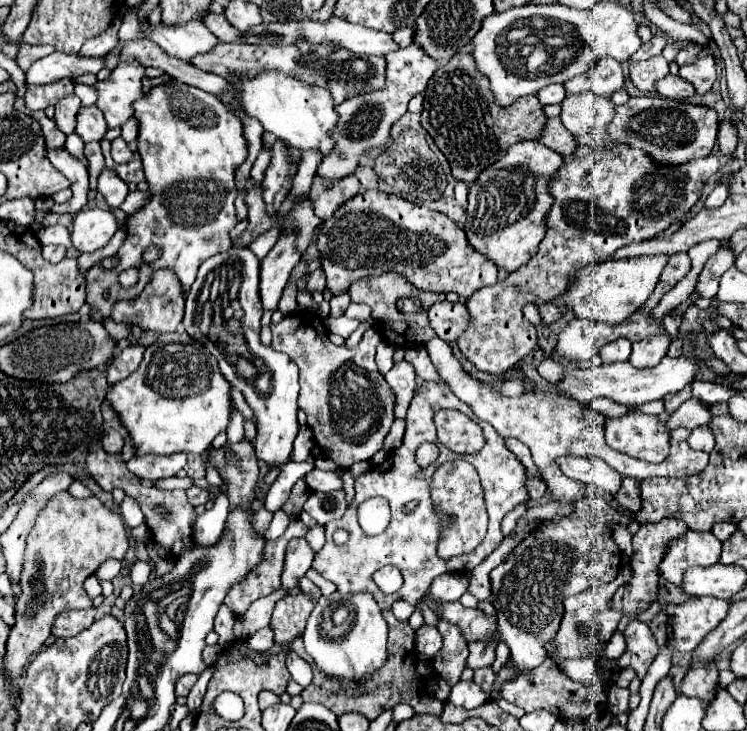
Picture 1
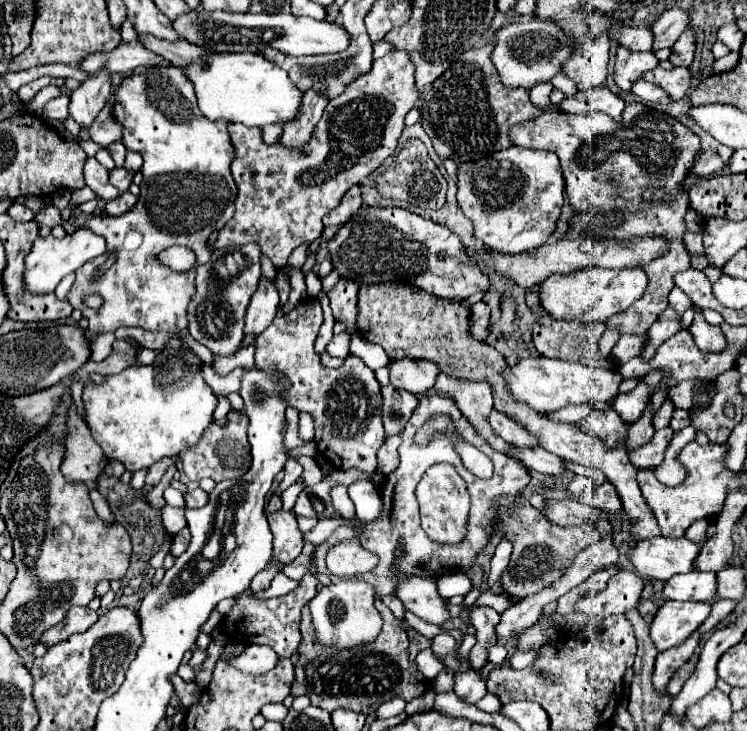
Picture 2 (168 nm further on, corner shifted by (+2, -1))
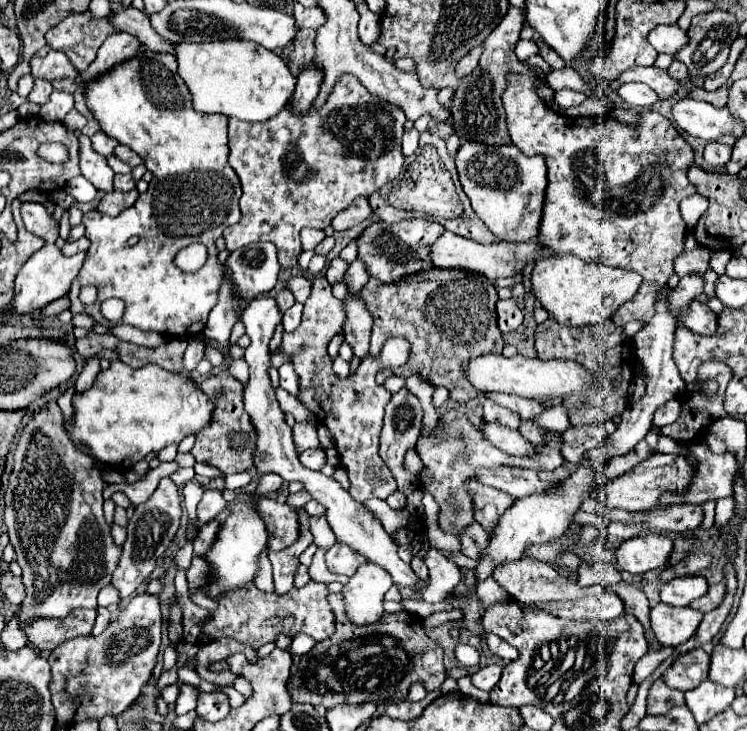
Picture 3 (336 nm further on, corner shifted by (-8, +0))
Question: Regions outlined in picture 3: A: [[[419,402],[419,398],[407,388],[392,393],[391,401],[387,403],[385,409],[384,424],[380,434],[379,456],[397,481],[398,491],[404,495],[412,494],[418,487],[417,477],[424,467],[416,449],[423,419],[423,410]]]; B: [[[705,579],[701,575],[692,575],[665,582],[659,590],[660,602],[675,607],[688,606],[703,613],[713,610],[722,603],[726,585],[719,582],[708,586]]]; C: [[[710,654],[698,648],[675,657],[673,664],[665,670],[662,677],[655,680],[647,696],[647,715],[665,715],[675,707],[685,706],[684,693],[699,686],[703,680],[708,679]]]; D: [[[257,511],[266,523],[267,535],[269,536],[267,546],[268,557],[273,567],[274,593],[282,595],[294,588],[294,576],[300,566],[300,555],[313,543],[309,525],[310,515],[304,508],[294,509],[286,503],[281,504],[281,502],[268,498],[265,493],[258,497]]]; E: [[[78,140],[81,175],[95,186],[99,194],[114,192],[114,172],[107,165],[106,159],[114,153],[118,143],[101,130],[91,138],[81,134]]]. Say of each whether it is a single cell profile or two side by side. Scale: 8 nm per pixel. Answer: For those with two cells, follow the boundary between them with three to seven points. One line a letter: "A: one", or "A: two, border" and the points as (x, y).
A: two, border (415, 448), (412, 447), (406, 452), (403, 464), (416, 477)
B: two, border (708, 586), (706, 591), (693, 600), (689, 606)
C: two, border (662, 677), (661, 679), (667, 685), (679, 689), (683, 693)
D: two, border (296, 509), (298, 522), (296, 539), (286, 548), (268, 551)
E: two, border (90, 138), (91, 147), (105, 159)

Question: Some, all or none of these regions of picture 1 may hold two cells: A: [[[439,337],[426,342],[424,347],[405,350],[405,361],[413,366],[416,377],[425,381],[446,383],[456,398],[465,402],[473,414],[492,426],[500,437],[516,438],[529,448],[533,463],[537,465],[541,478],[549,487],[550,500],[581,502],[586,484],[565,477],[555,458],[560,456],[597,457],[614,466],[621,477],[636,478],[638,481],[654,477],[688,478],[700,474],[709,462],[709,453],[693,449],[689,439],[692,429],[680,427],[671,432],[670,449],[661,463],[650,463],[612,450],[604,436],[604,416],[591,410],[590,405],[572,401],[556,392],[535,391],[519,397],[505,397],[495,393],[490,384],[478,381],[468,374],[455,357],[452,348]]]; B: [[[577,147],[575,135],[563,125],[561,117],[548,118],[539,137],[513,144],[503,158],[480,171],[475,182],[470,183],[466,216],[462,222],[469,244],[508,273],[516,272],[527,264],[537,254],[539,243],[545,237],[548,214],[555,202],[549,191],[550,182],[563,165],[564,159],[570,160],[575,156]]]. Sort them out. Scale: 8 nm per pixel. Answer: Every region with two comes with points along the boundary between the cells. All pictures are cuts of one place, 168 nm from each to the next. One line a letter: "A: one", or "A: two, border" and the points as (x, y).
A: two, border (424, 347), (430, 362), (444, 382)
B: two, border (535, 139), (558, 153), (563, 159)

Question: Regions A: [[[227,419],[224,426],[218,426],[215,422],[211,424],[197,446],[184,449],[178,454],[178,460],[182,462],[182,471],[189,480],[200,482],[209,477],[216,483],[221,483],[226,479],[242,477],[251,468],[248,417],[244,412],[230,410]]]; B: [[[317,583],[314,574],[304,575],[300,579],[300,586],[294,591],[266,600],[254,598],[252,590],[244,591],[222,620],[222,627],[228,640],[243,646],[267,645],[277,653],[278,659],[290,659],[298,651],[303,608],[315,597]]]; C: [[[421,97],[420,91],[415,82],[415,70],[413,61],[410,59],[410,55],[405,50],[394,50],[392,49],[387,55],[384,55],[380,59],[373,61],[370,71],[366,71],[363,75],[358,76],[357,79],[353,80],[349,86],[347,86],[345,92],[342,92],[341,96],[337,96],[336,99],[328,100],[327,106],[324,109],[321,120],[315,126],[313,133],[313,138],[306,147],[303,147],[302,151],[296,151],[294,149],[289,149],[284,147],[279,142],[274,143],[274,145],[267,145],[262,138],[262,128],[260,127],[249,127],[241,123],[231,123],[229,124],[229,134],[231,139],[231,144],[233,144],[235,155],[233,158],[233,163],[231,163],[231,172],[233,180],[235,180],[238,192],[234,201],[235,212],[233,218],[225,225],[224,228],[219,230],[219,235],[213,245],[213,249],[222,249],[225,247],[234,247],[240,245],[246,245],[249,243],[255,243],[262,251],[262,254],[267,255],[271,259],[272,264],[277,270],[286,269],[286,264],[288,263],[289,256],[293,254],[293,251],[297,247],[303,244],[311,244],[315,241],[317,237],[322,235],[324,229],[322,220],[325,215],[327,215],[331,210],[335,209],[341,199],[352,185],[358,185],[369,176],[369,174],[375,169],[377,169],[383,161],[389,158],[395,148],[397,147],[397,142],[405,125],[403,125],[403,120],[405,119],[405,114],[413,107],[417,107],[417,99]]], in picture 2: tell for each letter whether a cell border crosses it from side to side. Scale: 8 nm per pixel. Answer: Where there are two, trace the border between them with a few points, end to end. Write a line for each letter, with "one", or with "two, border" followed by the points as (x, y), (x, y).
A: one
B: one
C: one

